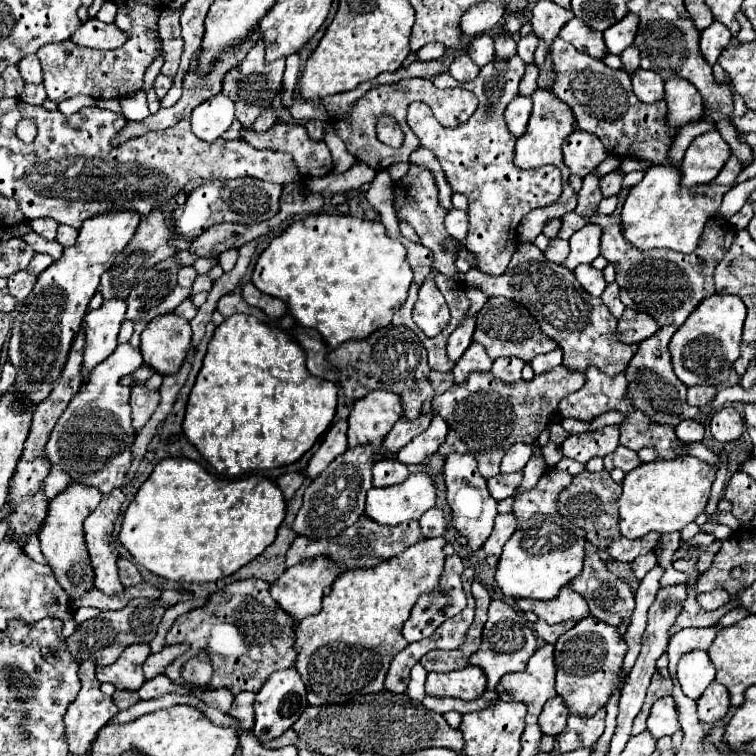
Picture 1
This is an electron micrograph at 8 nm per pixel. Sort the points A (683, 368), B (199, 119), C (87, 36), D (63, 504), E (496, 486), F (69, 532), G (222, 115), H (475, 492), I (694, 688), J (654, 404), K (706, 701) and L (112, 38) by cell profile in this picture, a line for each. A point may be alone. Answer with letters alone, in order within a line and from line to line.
A
B G
C L
D F
E
H
I
J
K

